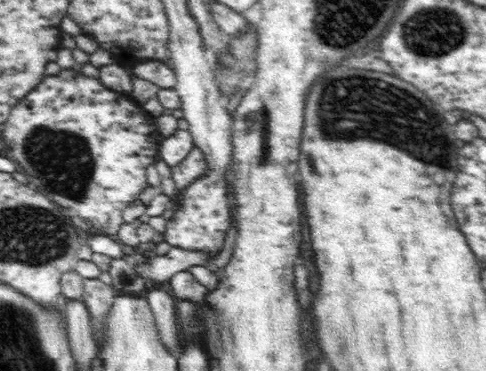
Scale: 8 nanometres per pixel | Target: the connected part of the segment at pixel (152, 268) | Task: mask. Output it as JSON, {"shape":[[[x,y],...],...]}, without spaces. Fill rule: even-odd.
{"shape":[[[171,247],[167,255],[151,257],[145,263],[137,263],[134,270],[147,281],[159,281],[167,286],[169,279],[180,272],[187,272],[193,265],[205,265],[215,256],[199,252],[189,252]]]}

